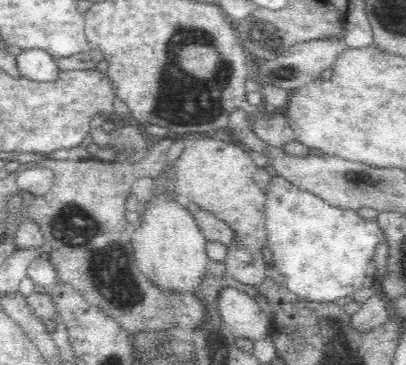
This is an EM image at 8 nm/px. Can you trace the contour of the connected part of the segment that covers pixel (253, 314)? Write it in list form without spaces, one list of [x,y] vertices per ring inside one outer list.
[[[223,287],[219,291],[217,305],[225,327],[231,329],[237,339],[245,337],[259,341],[269,335],[269,317],[261,313],[255,297],[249,297],[235,287]]]

